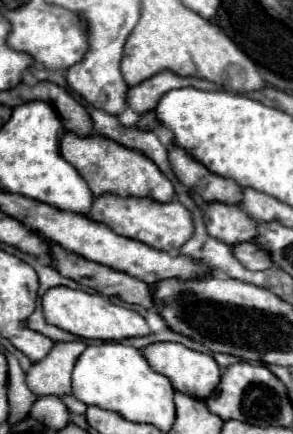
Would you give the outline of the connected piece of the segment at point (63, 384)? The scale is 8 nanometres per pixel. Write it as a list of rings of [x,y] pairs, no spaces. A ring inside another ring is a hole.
[[[56,341],[48,357],[32,363],[26,373],[26,385],[34,395],[68,395],[72,393],[72,369],[76,357],[86,349],[82,341]]]

